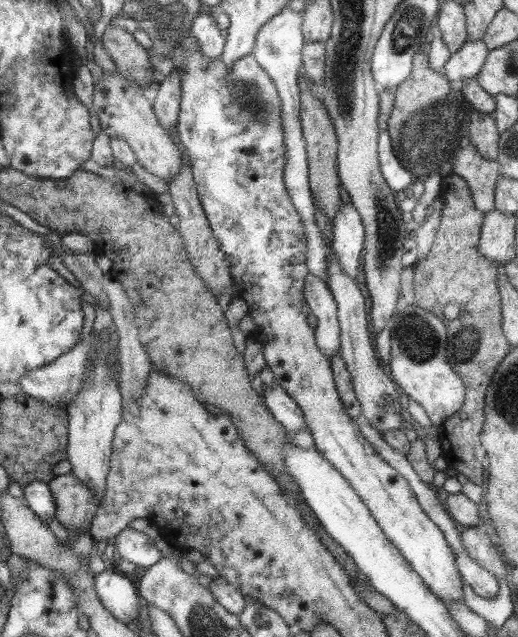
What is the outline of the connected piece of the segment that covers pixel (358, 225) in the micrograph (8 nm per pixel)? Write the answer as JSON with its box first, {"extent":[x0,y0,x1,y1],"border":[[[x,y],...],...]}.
{"extent":[332,203,364,279],"border":[[[345,203],[336,218],[332,219],[336,238],[332,243],[340,260],[341,269],[349,279],[358,276],[359,261],[364,251],[364,222],[351,203]]]}

